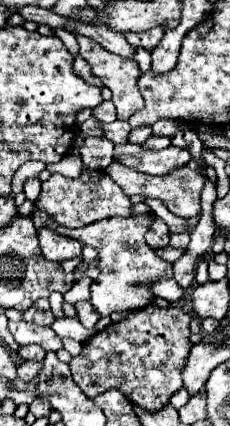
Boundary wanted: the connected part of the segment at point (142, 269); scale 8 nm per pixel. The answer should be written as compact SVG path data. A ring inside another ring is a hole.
M34 210L32 214L34 226L40 228L52 228L54 232L66 234L70 238L80 240L82 244L92 244L98 253L98 268L100 270L100 278L96 282L92 282L90 286L90 304L94 306L94 312L100 318L110 316L112 312L130 312L130 310L140 310L144 306L148 306L152 292L148 290L148 284L152 284L158 276L172 276L172 264L164 262L162 258L158 258L154 252L150 254L150 246L144 240L144 234L150 226L152 216L150 214L138 215L133 217L111 217L106 220L98 220L94 224L88 224L81 228L67 228L54 224L44 210ZM136 284L146 284L142 288L136 288Z

